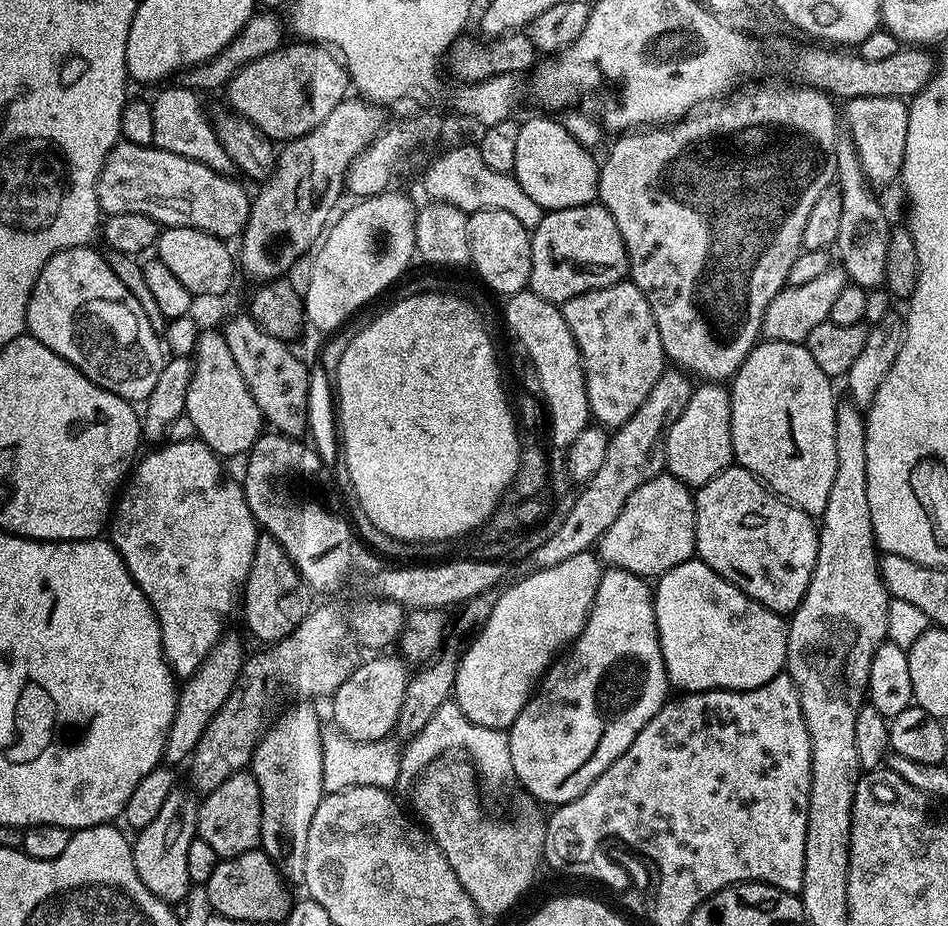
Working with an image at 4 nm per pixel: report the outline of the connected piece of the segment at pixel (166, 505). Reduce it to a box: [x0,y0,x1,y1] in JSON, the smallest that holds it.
[110,439,258,678]

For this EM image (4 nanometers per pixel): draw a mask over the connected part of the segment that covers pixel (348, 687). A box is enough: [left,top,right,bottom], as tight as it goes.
[332,654,410,742]

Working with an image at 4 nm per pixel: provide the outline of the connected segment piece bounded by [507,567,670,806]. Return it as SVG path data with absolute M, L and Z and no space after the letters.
M609 567L600 577L598 594L592 603L586 626L580 631L580 637L572 641L563 655L552 661L551 668L544 673L538 687L526 702L526 706L520 711L511 728L507 729L508 741L510 742L510 762L512 763L512 775L515 783L520 783L534 799L541 800L541 802L536 801L541 805L559 806L578 798L628 749L630 742L634 742L638 730L642 730L642 726L646 726L646 722L650 722L650 718L654 718L654 714L658 714L658 710L669 699L669 696L670 685L660 649L658 630L656 629L656 606L653 589L645 577L636 576L625 568Z

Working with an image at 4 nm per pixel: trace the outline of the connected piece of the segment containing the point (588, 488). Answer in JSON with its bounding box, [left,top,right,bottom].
[531,370,693,568]

